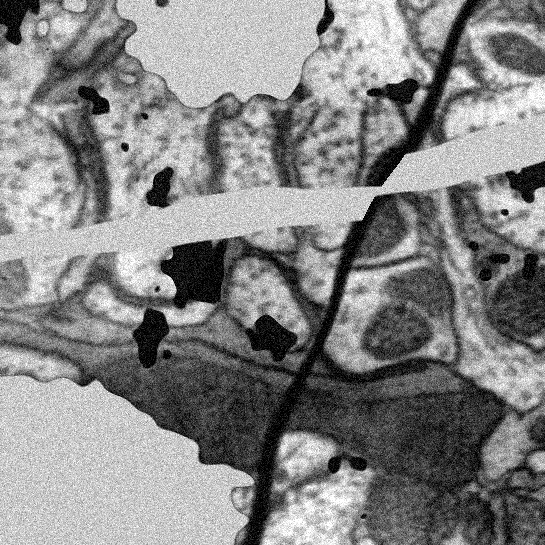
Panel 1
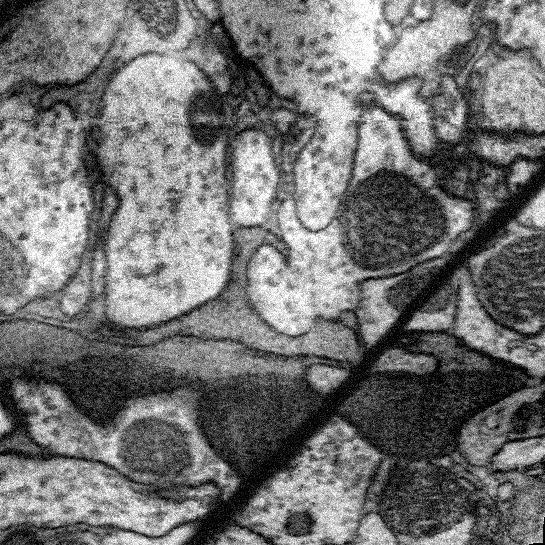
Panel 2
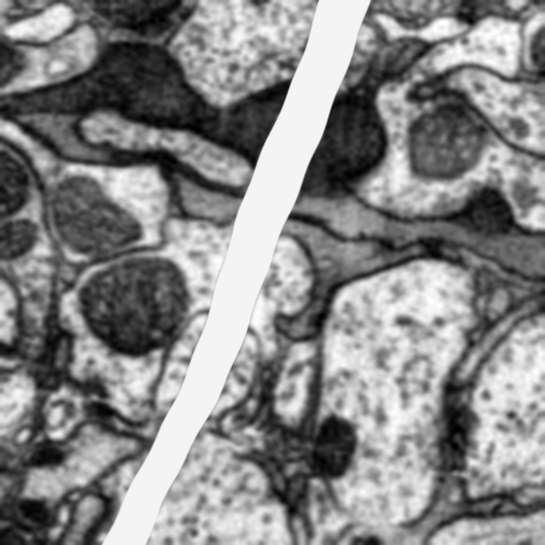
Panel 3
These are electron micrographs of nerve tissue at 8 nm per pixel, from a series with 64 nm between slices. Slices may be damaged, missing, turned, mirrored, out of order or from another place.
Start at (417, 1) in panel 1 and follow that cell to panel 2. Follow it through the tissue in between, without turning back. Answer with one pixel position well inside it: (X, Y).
(421, 10)

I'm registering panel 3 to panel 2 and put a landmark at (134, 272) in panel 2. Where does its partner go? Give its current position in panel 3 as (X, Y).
(438, 320)

